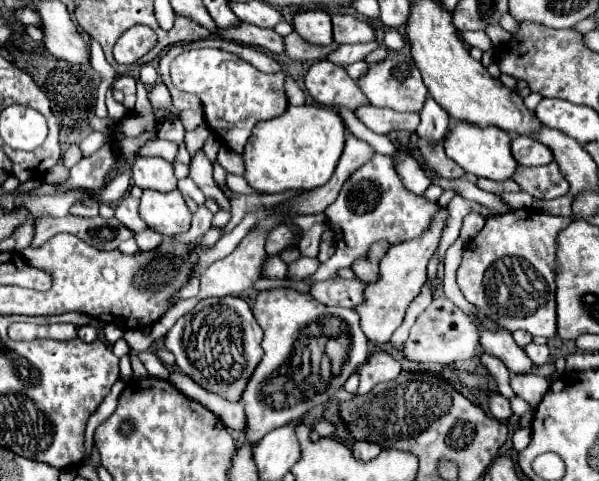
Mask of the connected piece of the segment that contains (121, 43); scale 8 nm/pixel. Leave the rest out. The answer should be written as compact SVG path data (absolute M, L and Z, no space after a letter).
M146 25L130 27L114 45L114 59L118 63L136 63L156 45L156 33Z

